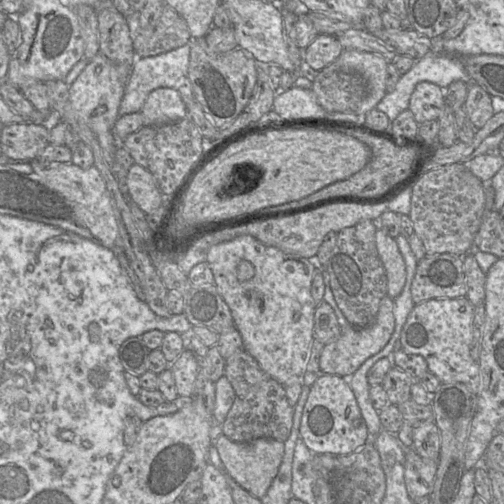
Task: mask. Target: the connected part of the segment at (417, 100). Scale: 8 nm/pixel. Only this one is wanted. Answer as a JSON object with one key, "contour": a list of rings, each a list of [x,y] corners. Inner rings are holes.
{"contour":[[[427,81],[416,85],[408,109],[419,125],[426,121],[438,120],[444,108],[444,89]]]}

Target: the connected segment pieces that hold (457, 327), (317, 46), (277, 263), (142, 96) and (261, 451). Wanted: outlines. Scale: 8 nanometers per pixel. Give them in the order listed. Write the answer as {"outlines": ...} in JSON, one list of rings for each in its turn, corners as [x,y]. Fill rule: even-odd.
{"outlines":[[[[435,298],[416,304],[410,312],[400,334],[403,349],[422,356],[430,373],[442,384],[461,382],[478,395],[479,363],[471,357],[473,316],[475,306],[466,298]]],[[[319,34],[303,50],[303,61],[306,68],[314,72],[319,72],[336,61],[343,51],[343,46],[335,36]]],[[[251,235],[212,245],[206,252],[206,262],[241,335],[243,349],[282,385],[302,383],[313,341],[315,307],[311,284],[316,262],[288,255]]],[[[191,44],[156,56],[137,59],[131,69],[124,95],[118,110],[119,116],[141,112],[148,95],[157,88],[179,88],[179,80],[187,76],[190,60]]],[[[224,434],[218,435],[214,445],[230,476],[247,492],[261,499],[278,473],[284,456],[284,442],[272,438],[258,438],[251,442],[233,442]]]]}

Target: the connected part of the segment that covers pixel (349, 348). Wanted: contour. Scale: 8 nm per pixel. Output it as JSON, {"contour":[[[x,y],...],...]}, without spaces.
{"contour":[[[385,295],[372,324],[365,328],[349,327],[344,329],[335,341],[326,344],[319,360],[322,373],[334,374],[348,379],[369,357],[380,352],[389,342],[395,328],[393,303],[394,299]]]}

